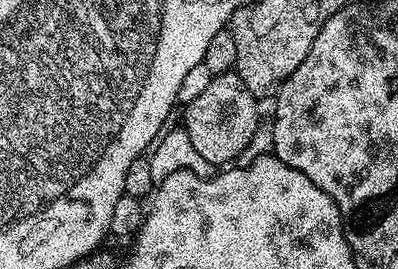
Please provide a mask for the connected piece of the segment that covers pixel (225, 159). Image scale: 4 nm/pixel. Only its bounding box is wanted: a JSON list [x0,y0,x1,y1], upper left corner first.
[182,72,262,168]

